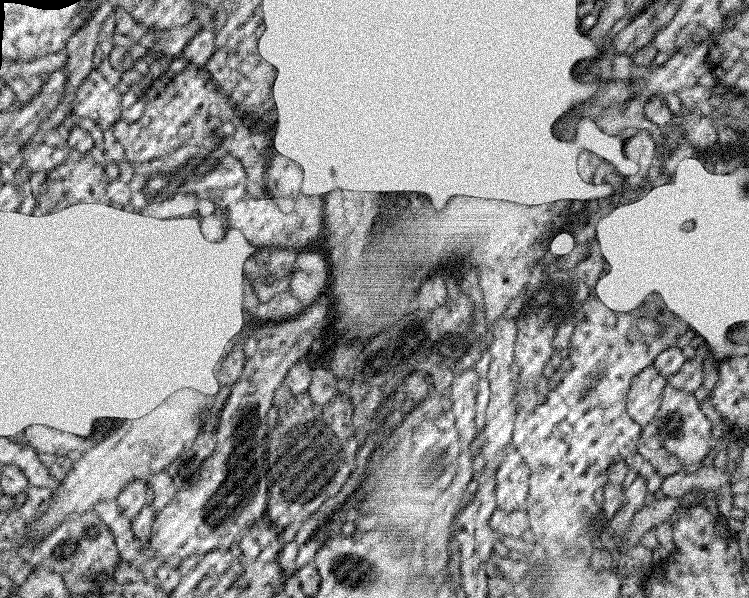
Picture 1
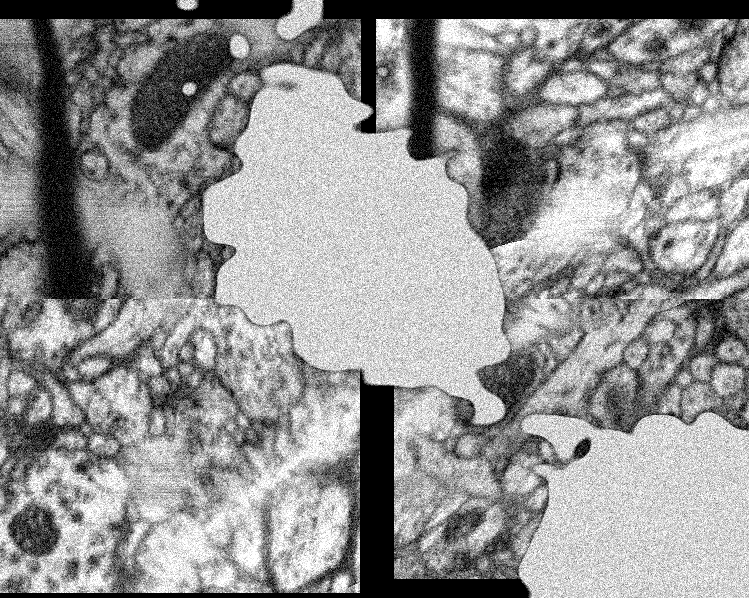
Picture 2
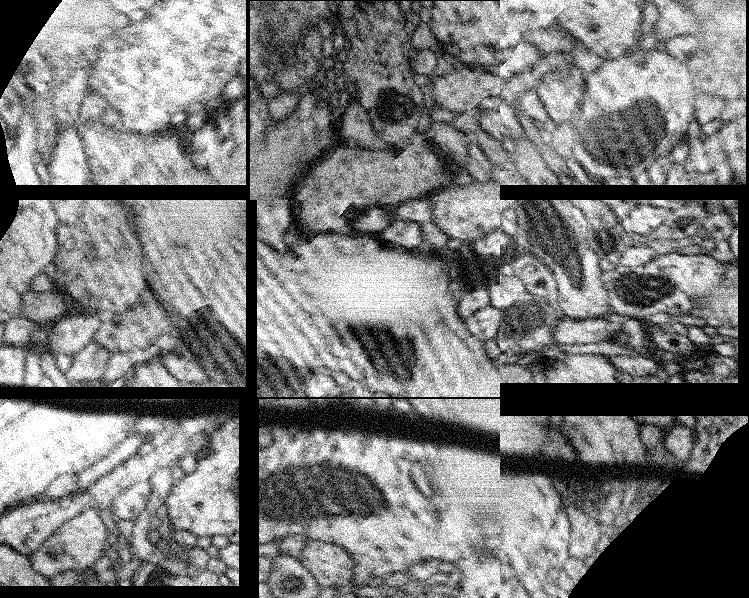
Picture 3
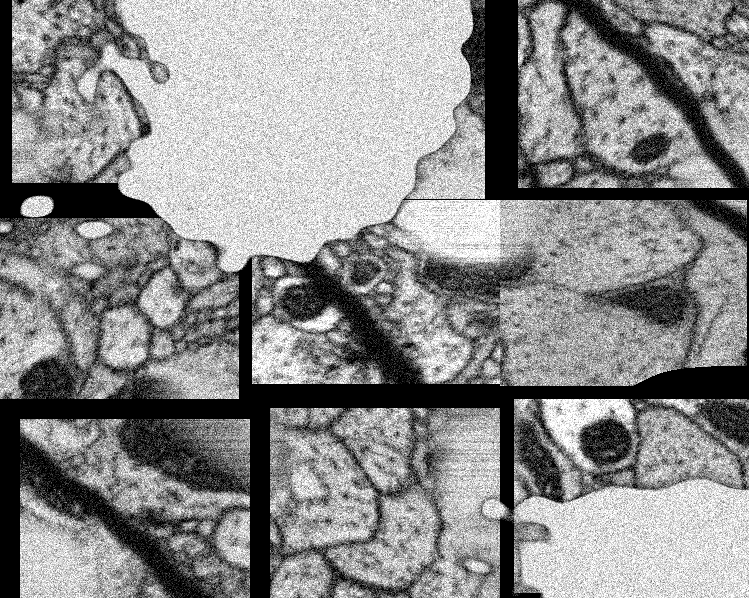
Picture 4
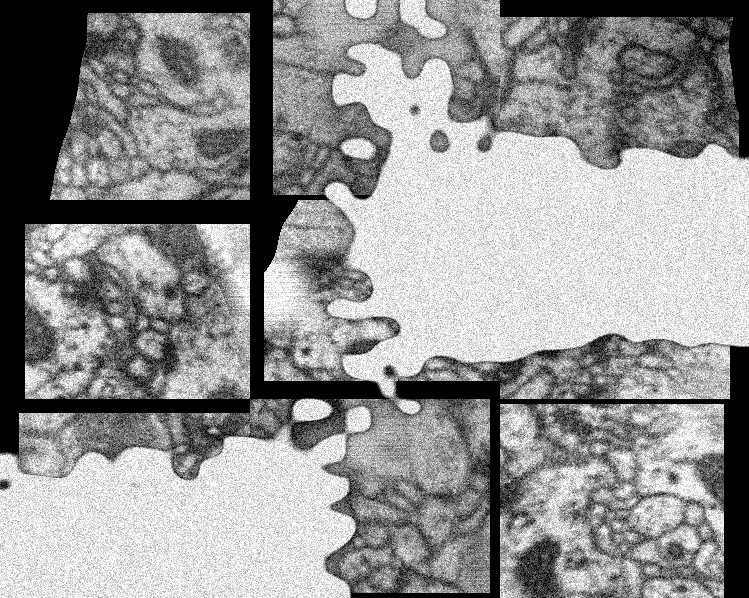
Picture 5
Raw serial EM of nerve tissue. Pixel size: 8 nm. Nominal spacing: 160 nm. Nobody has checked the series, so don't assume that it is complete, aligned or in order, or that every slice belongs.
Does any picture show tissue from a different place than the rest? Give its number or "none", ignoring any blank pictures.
4

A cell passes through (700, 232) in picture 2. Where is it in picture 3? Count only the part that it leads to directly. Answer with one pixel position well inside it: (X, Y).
(131, 503)

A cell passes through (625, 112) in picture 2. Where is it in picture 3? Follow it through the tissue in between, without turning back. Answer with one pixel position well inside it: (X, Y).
(89, 365)

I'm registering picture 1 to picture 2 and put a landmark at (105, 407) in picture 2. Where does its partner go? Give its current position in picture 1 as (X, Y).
(81, 112)

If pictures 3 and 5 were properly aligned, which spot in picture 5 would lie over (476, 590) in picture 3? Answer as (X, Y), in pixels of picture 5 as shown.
(560, 460)

